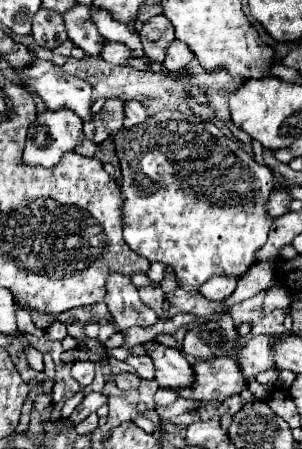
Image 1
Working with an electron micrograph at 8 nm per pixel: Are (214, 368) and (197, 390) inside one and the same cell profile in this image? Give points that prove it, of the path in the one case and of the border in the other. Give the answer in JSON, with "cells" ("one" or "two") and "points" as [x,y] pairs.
{"cells":"one","points":[[213,383]]}

